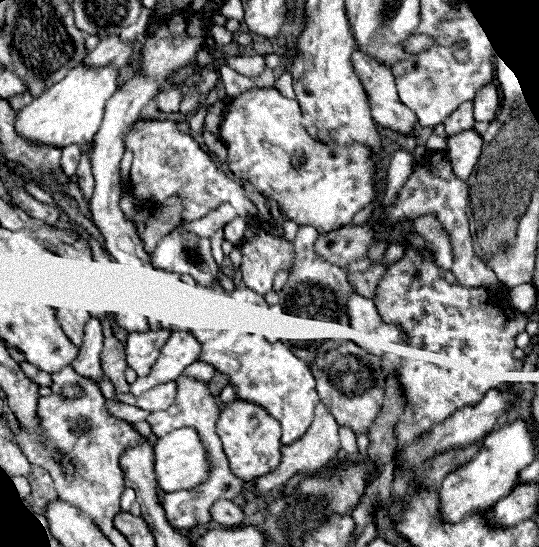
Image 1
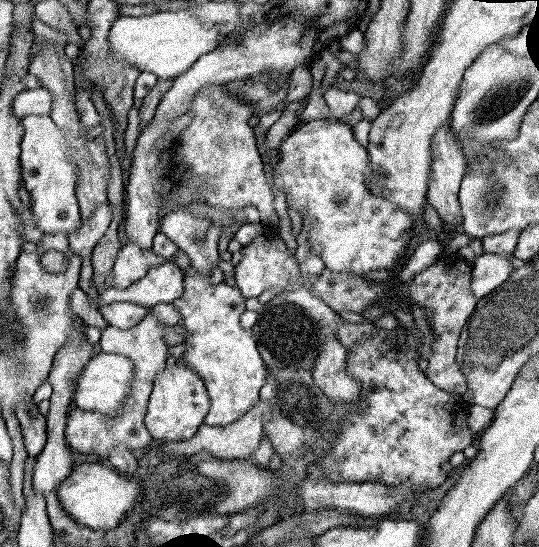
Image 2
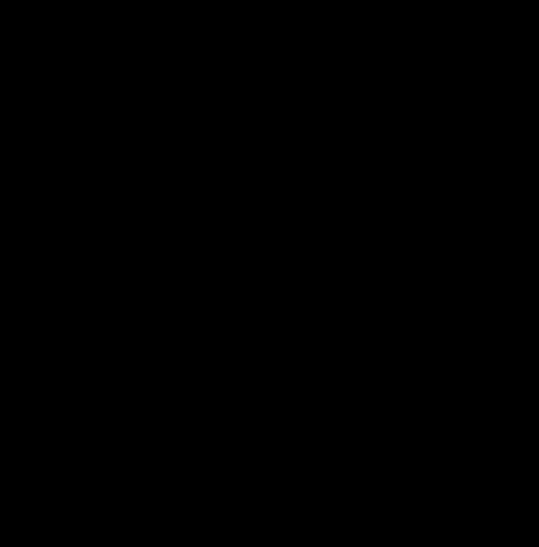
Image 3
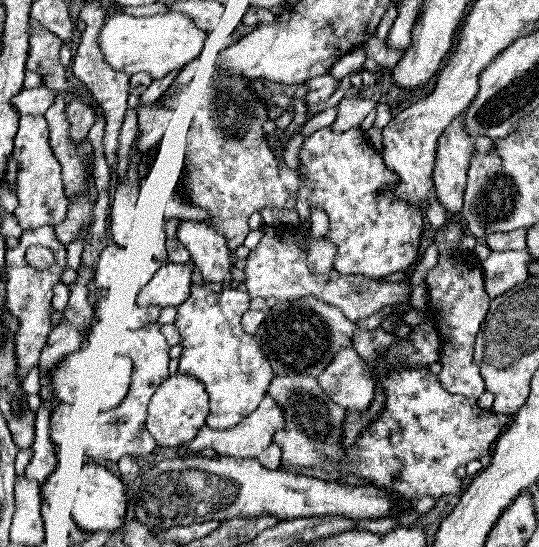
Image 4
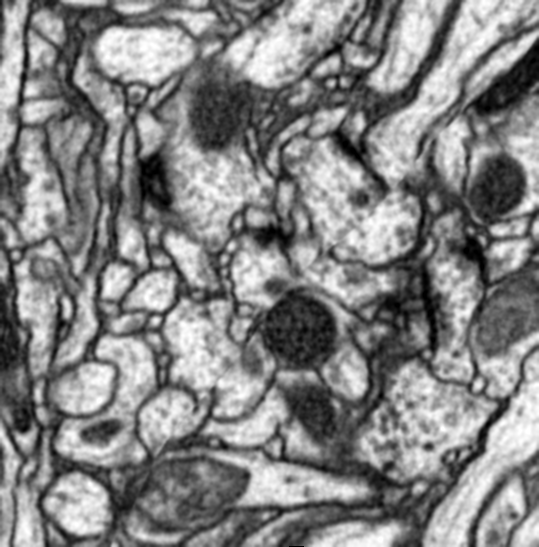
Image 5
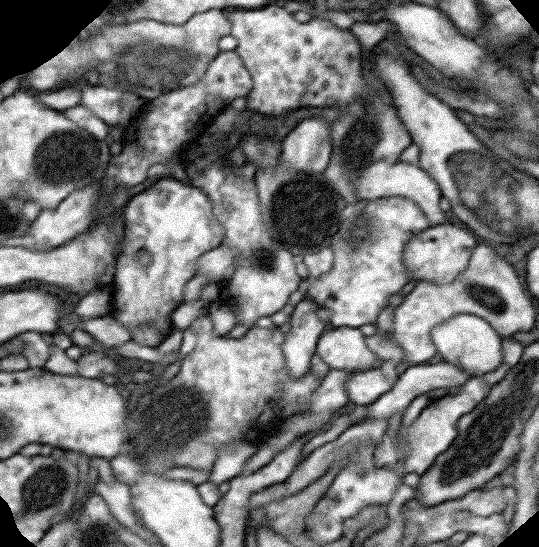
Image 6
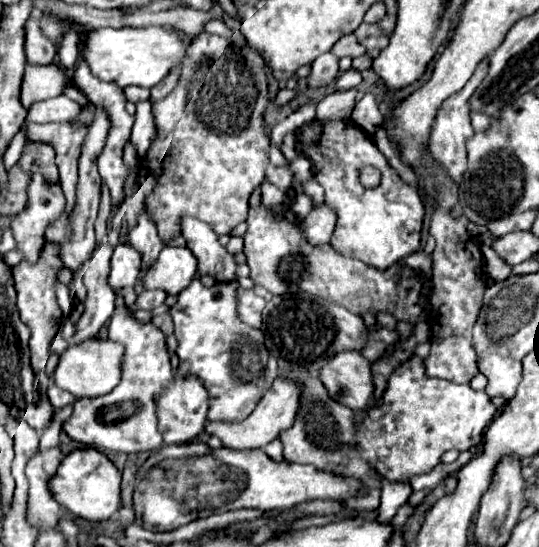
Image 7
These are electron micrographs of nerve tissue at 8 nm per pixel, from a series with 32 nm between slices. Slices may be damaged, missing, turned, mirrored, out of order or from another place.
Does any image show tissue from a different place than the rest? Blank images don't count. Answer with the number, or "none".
none

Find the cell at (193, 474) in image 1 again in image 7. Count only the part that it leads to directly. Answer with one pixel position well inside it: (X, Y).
(92, 369)

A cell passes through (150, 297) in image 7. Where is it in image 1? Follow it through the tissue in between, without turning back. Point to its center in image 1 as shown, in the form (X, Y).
(156, 398)

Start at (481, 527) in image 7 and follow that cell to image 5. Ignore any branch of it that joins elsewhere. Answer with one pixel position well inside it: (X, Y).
(505, 510)

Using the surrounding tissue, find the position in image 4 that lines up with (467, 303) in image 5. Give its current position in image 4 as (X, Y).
(472, 316)

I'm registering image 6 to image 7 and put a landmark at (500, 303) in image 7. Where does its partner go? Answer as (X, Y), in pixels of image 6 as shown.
(153, 78)

